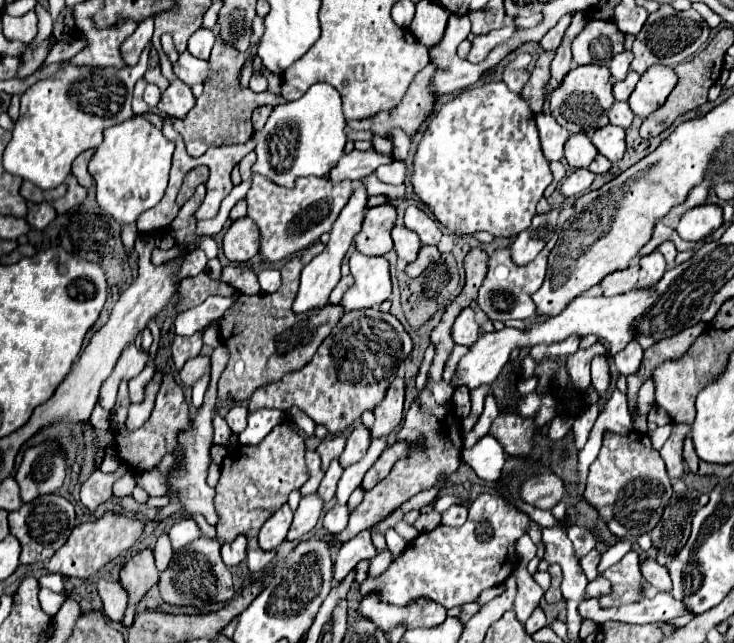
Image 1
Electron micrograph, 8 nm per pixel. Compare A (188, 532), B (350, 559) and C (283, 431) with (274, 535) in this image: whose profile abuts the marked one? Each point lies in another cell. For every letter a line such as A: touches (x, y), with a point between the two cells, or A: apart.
A: apart
B: apart
C: touches (269, 517)

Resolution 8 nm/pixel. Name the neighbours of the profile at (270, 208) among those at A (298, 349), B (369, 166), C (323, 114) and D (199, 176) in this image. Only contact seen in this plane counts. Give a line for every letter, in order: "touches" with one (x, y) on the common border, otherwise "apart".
A: touches (302, 249)
B: touches (340, 181)
C: touches (294, 183)
D: apart

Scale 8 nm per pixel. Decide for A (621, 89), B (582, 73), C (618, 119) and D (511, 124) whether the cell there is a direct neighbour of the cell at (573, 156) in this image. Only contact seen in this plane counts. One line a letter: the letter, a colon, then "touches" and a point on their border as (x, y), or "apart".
A: apart
B: touches (582, 131)
C: apart
D: apart

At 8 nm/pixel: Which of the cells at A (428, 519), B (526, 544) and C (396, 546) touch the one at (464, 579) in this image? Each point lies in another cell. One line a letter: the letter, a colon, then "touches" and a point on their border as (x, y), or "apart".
A: touches (431, 530)
B: touches (515, 546)
C: touches (401, 552)

